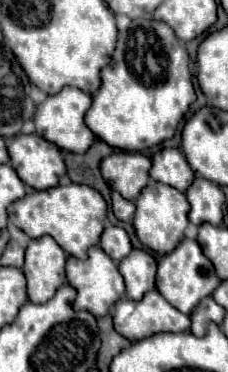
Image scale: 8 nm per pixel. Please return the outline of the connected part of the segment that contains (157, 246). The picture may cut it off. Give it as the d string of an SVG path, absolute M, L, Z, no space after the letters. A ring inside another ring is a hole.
M150 179L150 183L142 189L140 197L136 199L134 229L138 239L142 241L142 245L146 245L156 253L170 253L184 237L184 229L188 225L188 211L190 211L190 205L184 193L180 193L170 185Z

